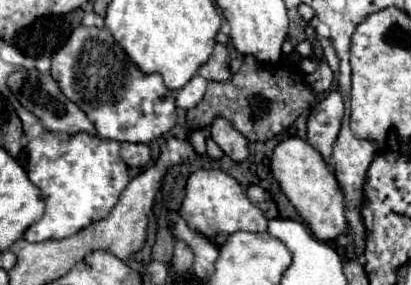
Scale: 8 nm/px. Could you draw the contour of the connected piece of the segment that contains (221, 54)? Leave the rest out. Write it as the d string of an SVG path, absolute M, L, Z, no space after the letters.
M216 44L210 60L198 70L198 74L206 80L216 80L216 82L226 82L228 78L232 78L228 66L228 50L224 44Z

